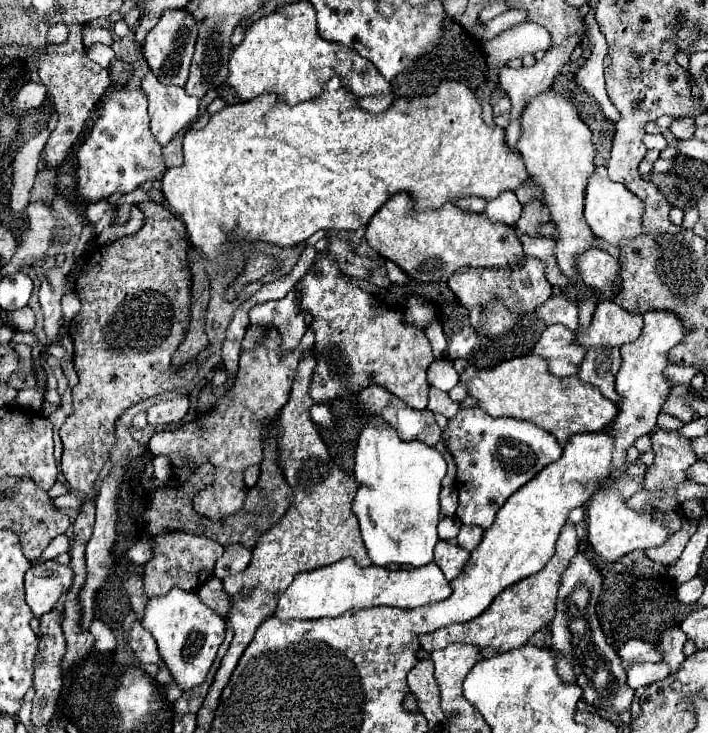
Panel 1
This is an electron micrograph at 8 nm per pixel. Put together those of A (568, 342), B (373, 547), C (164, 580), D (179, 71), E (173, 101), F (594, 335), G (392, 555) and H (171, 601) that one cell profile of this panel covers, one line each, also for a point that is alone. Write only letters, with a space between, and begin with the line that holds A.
A
B G
C
D
E
F
H

